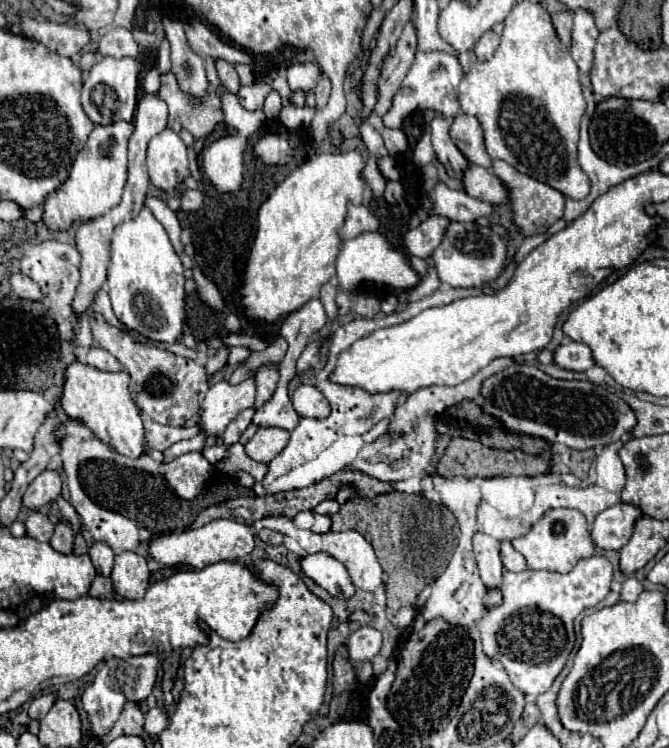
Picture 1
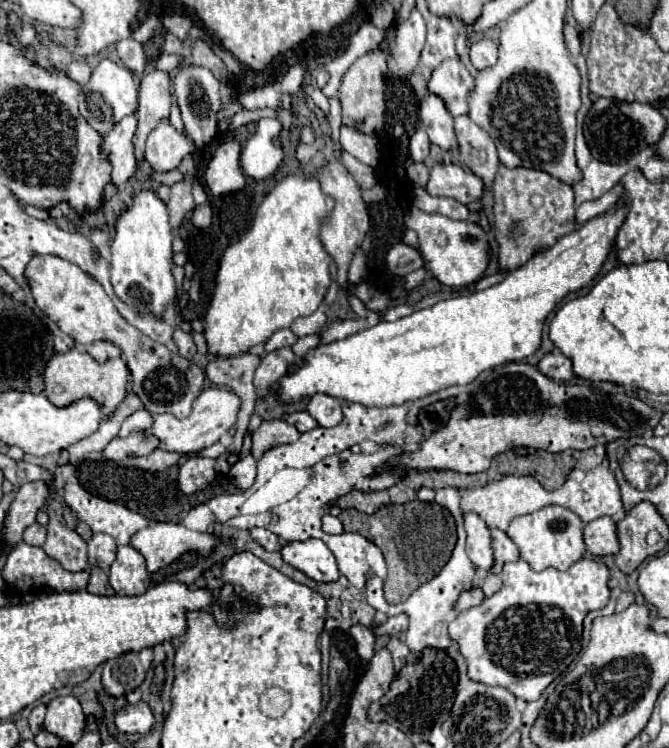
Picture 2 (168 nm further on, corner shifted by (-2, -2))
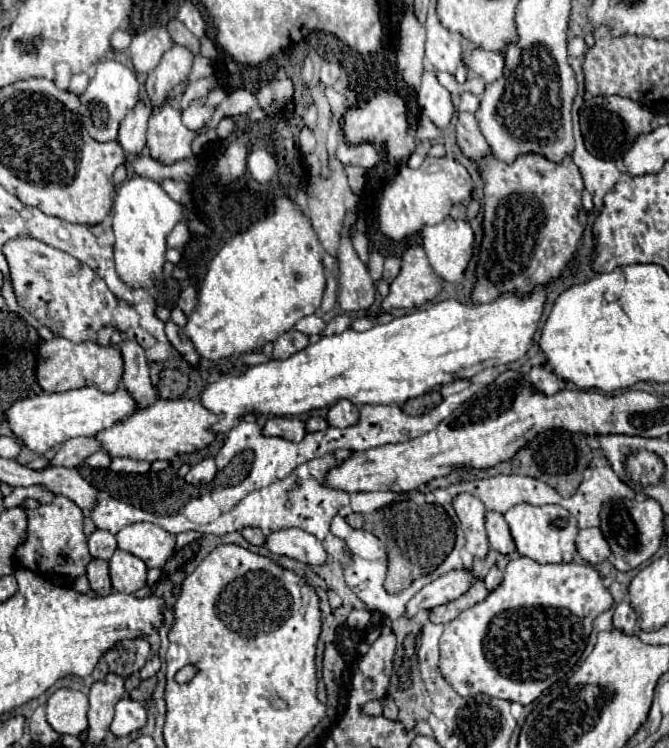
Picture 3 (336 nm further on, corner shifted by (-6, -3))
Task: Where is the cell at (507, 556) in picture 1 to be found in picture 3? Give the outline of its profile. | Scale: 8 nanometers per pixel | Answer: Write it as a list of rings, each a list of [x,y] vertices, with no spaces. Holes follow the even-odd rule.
[[[496,511],[486,513],[486,533],[488,533],[488,541],[492,549],[504,555],[510,555],[514,551],[514,541],[502,513],[496,513]]]

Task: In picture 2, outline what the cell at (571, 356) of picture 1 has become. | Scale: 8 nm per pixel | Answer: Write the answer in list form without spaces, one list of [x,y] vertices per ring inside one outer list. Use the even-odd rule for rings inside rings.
[[[550,352],[546,354],[540,362],[538,368],[552,380],[556,382],[568,382],[572,380],[576,374],[572,372],[572,360],[568,360],[568,356],[564,356],[562,352]]]

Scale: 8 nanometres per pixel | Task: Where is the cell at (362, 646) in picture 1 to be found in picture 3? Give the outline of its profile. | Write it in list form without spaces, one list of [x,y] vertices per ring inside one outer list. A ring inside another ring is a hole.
[[[454,569],[448,571],[444,575],[440,575],[436,581],[424,585],[406,605],[406,615],[408,617],[416,617],[422,611],[428,611],[432,607],[450,603],[454,599],[458,599],[460,595],[464,595],[474,583],[478,581],[478,577],[468,571],[468,569]]]

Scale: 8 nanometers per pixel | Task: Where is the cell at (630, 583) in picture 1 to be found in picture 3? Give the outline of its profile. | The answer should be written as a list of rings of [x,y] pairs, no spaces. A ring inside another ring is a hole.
[[[622,601],[616,609],[614,609],[614,629],[620,629],[622,633],[634,635],[634,627],[636,627],[636,619],[634,619],[634,611],[630,607],[628,601]]]

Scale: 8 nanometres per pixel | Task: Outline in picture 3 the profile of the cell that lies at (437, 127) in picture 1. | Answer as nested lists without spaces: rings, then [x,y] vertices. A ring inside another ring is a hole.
[[[434,71],[422,73],[422,85],[418,91],[418,105],[422,109],[422,115],[430,117],[438,129],[444,129],[454,115],[450,91],[438,83]]]

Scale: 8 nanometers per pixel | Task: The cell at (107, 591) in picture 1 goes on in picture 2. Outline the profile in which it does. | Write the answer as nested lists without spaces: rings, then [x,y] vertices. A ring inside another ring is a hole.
[[[92,568],[90,570],[90,582],[88,582],[88,592],[90,594],[102,594],[102,596],[112,596],[114,590],[108,582],[108,572],[102,568]]]

